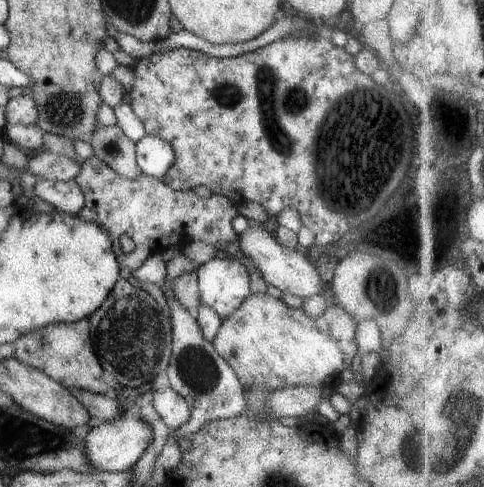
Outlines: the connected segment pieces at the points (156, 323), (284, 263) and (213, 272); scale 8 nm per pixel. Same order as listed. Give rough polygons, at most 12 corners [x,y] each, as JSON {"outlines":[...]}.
{"outlines":[[[121,277],[88,316],[102,370],[129,388],[167,367],[169,315]],[[252,224],[239,252],[267,286],[306,300],[325,294],[319,273],[295,249]],[[212,258],[196,269],[199,304],[227,318],[249,296],[237,260]]]}

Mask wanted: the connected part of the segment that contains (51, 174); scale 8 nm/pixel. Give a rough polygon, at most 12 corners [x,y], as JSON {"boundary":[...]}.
{"boundary":[[55,152],[30,153],[24,171],[37,180],[74,179],[81,163]]}

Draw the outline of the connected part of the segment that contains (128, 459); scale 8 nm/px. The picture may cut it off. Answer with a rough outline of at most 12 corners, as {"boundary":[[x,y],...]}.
{"boundary":[[124,413],[83,438],[95,471],[130,470],[151,442]]}

